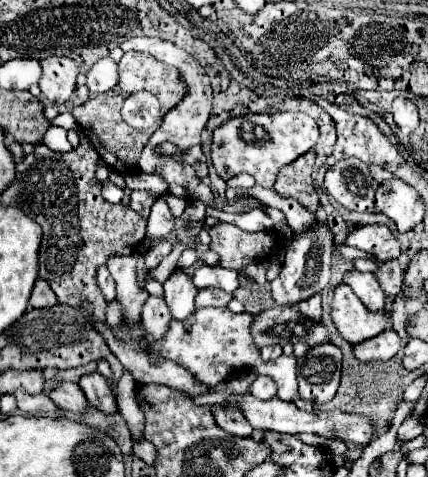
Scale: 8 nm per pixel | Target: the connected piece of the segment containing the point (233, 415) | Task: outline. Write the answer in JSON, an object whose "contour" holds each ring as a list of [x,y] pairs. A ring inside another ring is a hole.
{"contour":[[[213,406],[211,412],[219,428],[223,428],[227,434],[235,434],[243,438],[251,436],[253,426],[247,422],[247,418],[243,418],[241,410],[235,410],[235,406]]]}

